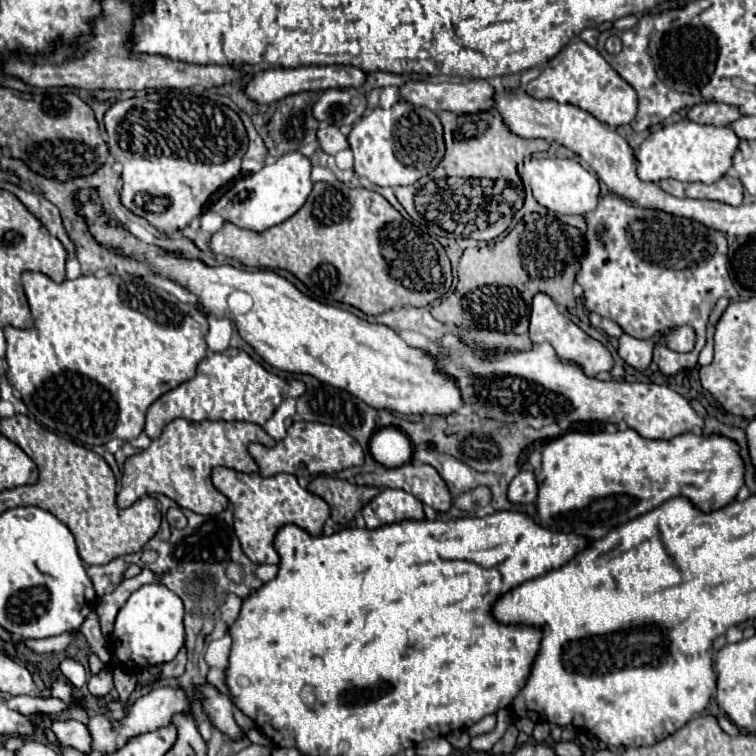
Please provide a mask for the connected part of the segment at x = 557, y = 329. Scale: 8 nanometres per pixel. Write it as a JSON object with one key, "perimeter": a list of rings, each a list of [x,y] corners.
{"perimeter":[[[536,294],[534,296],[532,316],[530,316],[530,338],[532,338],[534,344],[542,344],[542,342],[552,344],[552,348],[558,352],[558,356],[562,360],[578,362],[588,376],[596,376],[600,372],[608,372],[614,366],[614,358],[612,358],[610,350],[602,342],[594,340],[584,330],[580,330],[570,318],[560,314],[556,304],[554,304],[554,300],[550,296],[546,296],[546,294]]]}

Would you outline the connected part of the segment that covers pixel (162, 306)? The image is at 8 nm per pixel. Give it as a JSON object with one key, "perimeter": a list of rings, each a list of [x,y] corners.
{"perimeter":[[[24,272],[22,274],[22,286],[24,286],[24,292],[26,292],[26,298],[28,298],[28,304],[30,304],[34,326],[26,328],[26,330],[10,328],[10,326],[4,328],[6,342],[8,342],[8,350],[6,350],[8,382],[22,394],[22,400],[28,406],[30,414],[42,426],[46,426],[48,430],[56,432],[62,438],[78,442],[78,444],[96,446],[96,444],[106,444],[112,438],[118,438],[118,440],[132,440],[132,438],[136,438],[144,430],[144,416],[146,416],[148,406],[154,400],[158,400],[162,394],[166,394],[168,390],[172,390],[178,384],[194,378],[198,362],[208,354],[208,344],[206,344],[208,320],[206,320],[206,316],[200,310],[180,302],[176,296],[168,294],[166,290],[162,290],[158,286],[152,286],[152,284],[146,284],[142,280],[130,280],[130,278],[122,280],[120,276],[108,274],[108,276],[102,276],[102,278],[80,276],[76,280],[64,280],[64,282],[56,284],[54,280],[50,280],[48,276],[44,276],[40,272]]]}

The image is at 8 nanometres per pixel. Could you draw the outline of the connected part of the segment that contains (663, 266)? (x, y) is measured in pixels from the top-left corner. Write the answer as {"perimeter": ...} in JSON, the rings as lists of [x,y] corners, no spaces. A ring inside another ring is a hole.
{"perimeter":[[[602,196],[598,208],[588,212],[584,218],[588,222],[588,230],[584,234],[588,246],[576,282],[584,288],[586,308],[616,322],[626,334],[644,340],[678,326],[692,326],[696,332],[696,346],[692,352],[672,352],[664,342],[658,342],[654,344],[654,362],[658,364],[662,374],[676,374],[684,368],[696,366],[698,354],[706,342],[706,324],[714,304],[722,296],[730,300],[738,298],[728,272],[726,236],[688,218],[672,216],[662,210],[632,206],[632,202],[620,196]]]}

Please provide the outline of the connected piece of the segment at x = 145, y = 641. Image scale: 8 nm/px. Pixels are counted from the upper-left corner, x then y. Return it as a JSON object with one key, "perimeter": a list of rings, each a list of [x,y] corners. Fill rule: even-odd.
{"perimeter":[[[158,582],[146,584],[136,590],[118,612],[110,644],[112,648],[118,644],[118,650],[122,650],[122,660],[144,660],[146,668],[170,662],[186,640],[182,618],[184,606],[174,592]]]}

